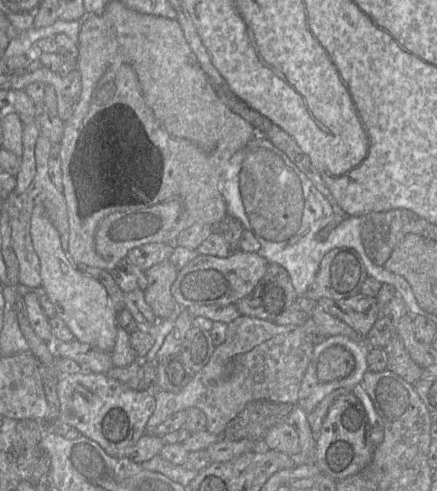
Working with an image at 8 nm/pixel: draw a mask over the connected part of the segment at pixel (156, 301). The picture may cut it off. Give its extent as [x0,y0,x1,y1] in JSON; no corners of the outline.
[144,260,179,319]

